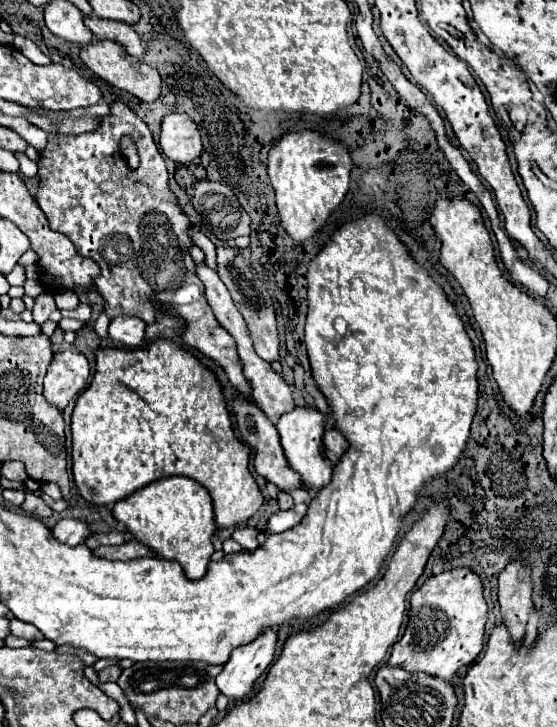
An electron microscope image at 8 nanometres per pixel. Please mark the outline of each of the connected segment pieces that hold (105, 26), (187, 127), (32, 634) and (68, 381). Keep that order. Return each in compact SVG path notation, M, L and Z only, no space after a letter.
M84 15L84 23L86 27L94 33L94 37L106 37L106 39L112 39L112 41L118 41L132 57L136 59L142 59L144 55L144 47L142 47L142 41L138 37L138 33L134 31L132 25L128 23L118 23L118 21L112 21L112 19L100 19L96 15Z
M168 113L160 127L162 153L178 165L198 163L202 155L202 139L198 125L186 113Z
M18 619L10 621L10 631L12 631L12 635L24 637L28 641L40 641L40 639L44 639L44 635L42 635L40 629L36 629L36 627L32 627L32 625L24 623L24 621L18 621Z
M72 349L56 351L44 379L46 401L58 411L64 411L66 405L86 389L88 375L90 367L82 353Z

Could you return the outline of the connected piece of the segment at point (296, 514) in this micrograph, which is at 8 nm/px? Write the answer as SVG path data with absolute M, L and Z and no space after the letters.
M302 503L302 505L294 505L294 507L288 509L288 511L278 511L276 515L270 517L268 529L270 529L272 533L282 533L282 531L292 529L294 525L298 525L298 523L304 519L306 509L308 509L308 507Z

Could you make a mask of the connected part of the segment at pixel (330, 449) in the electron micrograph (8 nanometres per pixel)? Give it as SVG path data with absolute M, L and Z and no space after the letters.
M338 429L326 431L326 435L324 435L324 449L326 449L326 457L332 463L338 463L340 457L348 451L348 447L350 445L346 443L346 437Z

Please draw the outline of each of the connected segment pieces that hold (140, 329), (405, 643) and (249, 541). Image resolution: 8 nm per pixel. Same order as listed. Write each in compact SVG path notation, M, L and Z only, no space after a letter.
M120 315L112 319L108 333L114 341L122 343L124 347L138 347L144 341L144 329L146 329L146 323L138 315L134 317Z
M468 567L450 569L444 573L432 575L430 579L424 581L424 585L416 593L412 593L408 617L410 619L406 625L406 633L392 647L388 665L398 665L398 667L404 667L406 671L426 671L430 675L450 681L452 675L460 667L470 665L484 647L484 625L486 625L486 617L488 617L488 607L484 601L484 587L482 587L480 577Z
M238 527L232 533L232 539L238 541L242 545L242 549L246 549L246 551L254 551L258 547L258 539L256 539L256 529L254 527Z

